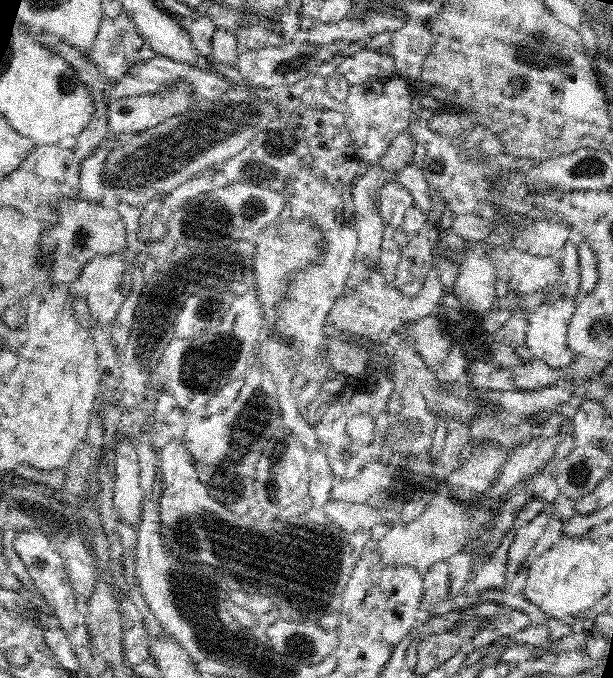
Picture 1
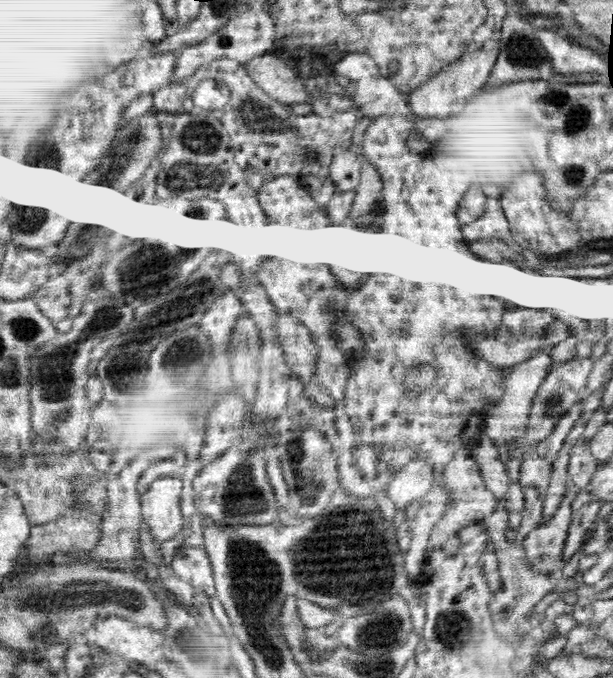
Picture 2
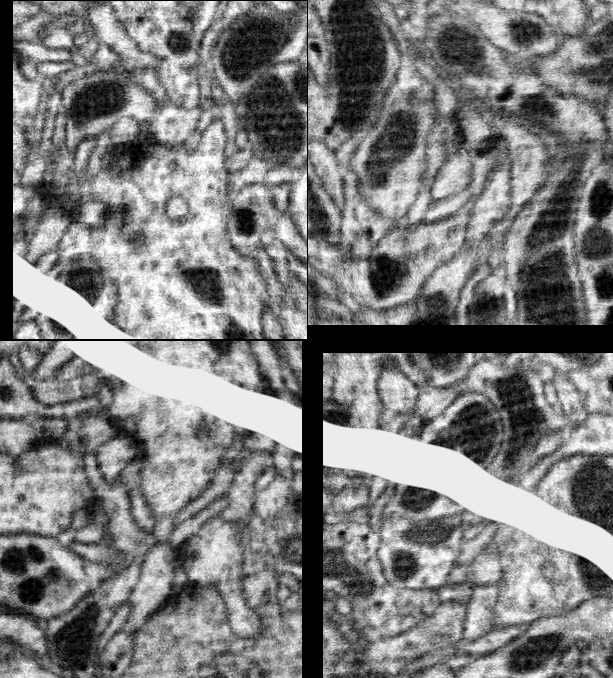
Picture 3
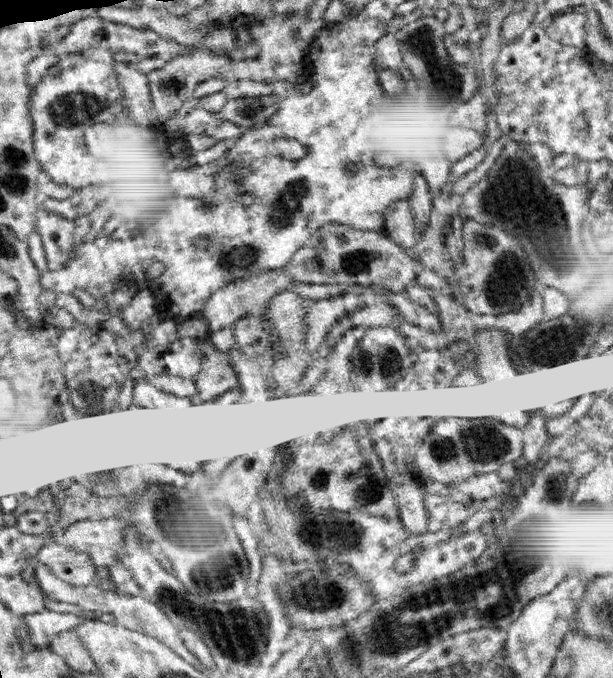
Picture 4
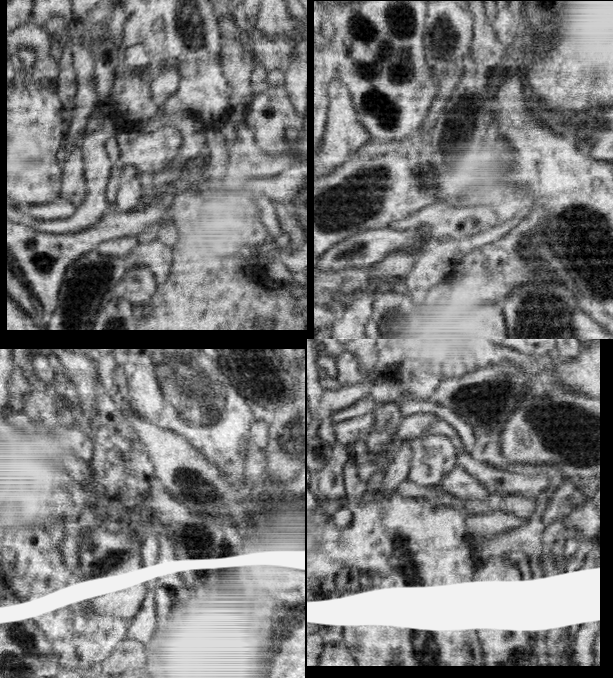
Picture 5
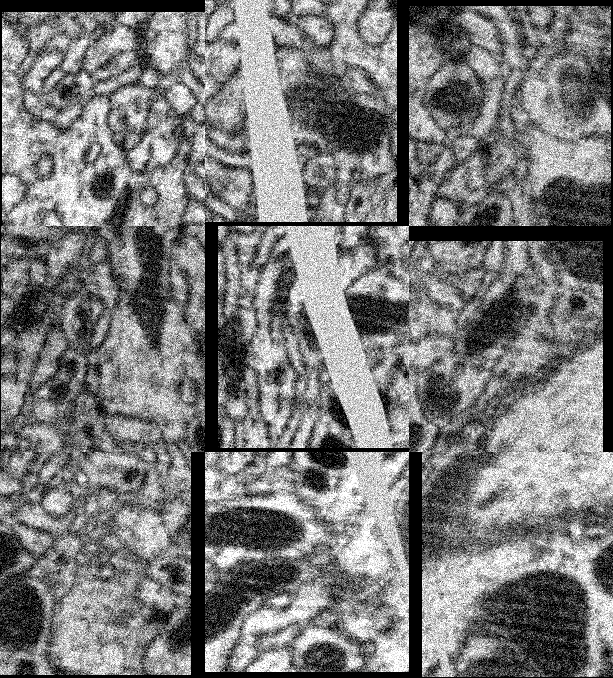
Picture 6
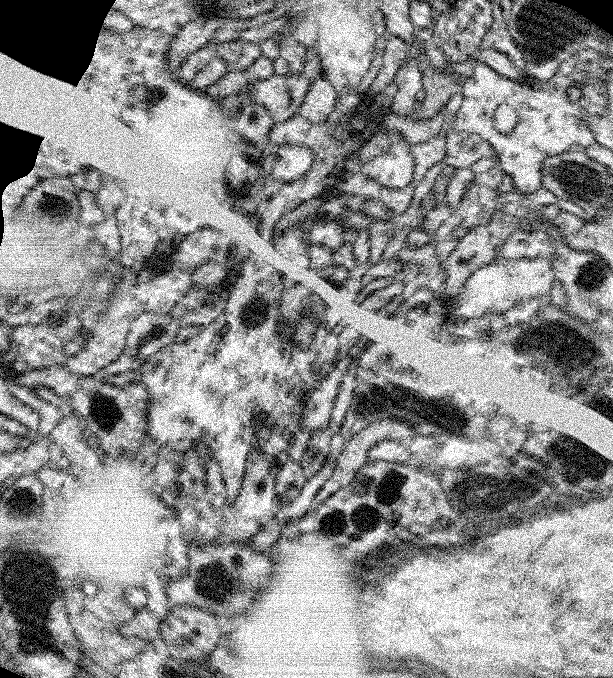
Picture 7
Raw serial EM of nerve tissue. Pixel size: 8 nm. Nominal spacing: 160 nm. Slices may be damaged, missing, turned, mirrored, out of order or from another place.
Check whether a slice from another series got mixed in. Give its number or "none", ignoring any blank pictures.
none

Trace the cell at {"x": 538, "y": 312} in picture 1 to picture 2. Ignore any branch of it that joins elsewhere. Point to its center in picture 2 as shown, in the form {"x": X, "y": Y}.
{"x": 610, "y": 215}

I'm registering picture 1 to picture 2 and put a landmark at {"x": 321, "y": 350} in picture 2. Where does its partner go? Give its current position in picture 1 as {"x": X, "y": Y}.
{"x": 331, "y": 365}

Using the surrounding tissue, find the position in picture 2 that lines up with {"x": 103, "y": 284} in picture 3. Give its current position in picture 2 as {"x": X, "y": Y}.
{"x": 533, "y": 400}

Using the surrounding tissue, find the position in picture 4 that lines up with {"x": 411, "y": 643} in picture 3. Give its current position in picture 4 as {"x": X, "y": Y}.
{"x": 40, "y": 572}

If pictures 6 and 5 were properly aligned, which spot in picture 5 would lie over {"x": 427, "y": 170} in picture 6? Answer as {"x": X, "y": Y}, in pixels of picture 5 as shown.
{"x": 63, "y": 482}

